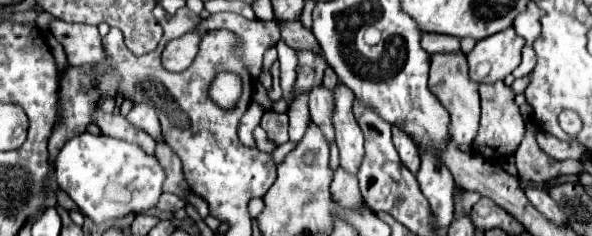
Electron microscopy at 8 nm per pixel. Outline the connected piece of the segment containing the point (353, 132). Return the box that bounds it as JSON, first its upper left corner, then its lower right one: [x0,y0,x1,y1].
[333,82,363,174]

